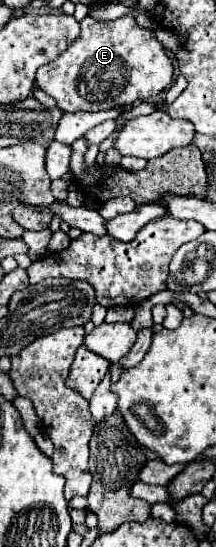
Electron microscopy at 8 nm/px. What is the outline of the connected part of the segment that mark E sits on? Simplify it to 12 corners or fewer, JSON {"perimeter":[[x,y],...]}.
{"perimeter":[[134,16],[80,22],[36,84],[64,112],[158,98],[174,64]]}

